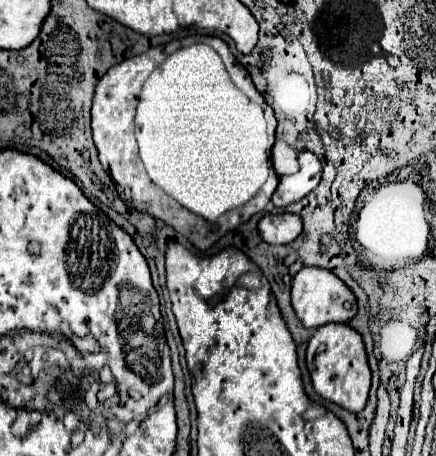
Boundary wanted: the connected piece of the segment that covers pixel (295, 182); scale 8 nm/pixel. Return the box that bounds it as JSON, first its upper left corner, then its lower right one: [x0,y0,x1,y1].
[271,151,323,207]

